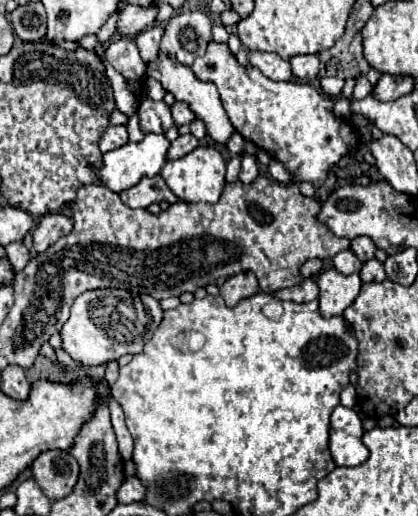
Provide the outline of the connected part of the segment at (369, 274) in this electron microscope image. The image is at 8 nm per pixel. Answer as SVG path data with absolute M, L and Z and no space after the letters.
M370 259L368 263L364 263L364 267L360 271L360 279L364 283L368 283L368 281L384 281L386 279L384 263L380 263L378 259Z

